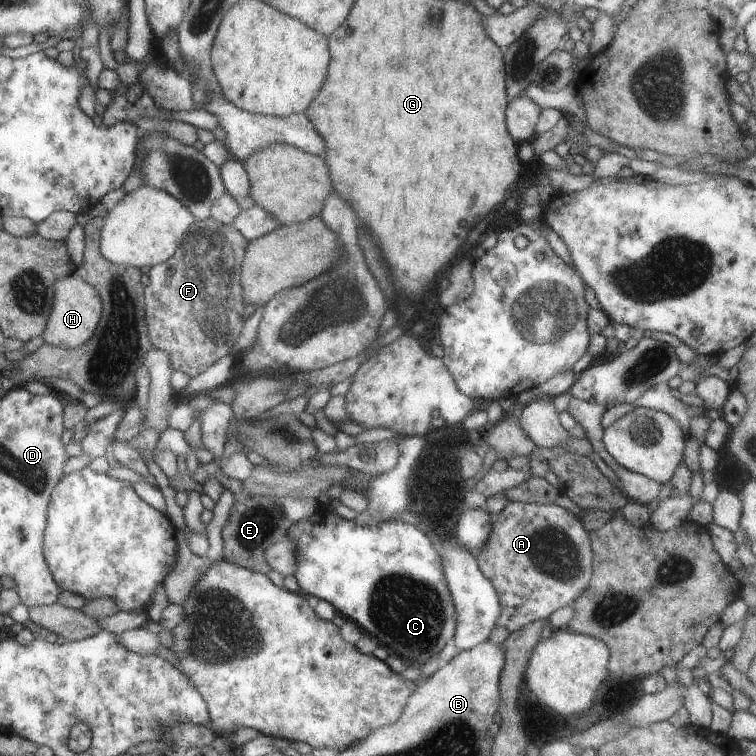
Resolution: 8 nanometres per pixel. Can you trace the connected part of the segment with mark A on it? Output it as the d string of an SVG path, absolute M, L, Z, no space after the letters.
M509 501L495 514L491 532L481 552L474 556L479 572L497 592L499 614L495 627L516 632L573 602L585 590L592 574L588 534L578 518L555 504Z

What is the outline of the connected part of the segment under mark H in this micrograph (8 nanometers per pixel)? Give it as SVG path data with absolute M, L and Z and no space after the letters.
M76 271L57 279L52 284L52 305L48 312L45 328L40 334L45 344L72 349L87 342L97 328L100 319L100 298L97 291L78 278Z

